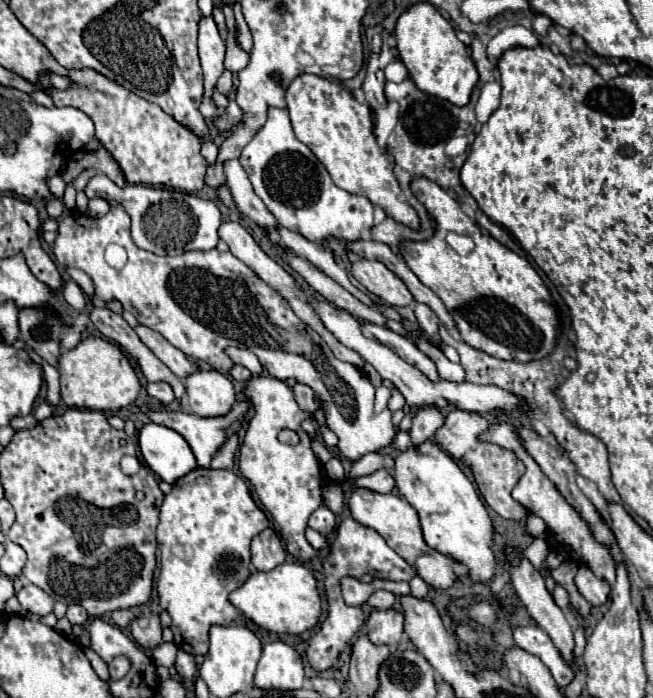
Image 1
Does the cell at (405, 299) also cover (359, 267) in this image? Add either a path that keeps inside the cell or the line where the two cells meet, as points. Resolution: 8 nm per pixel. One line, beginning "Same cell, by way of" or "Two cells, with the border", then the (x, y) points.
Same cell, by way of (364, 277)

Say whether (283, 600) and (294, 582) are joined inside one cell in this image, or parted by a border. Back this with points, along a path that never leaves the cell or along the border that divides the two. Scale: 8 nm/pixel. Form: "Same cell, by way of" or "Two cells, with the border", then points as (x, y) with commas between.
Same cell, by way of (290, 591)

